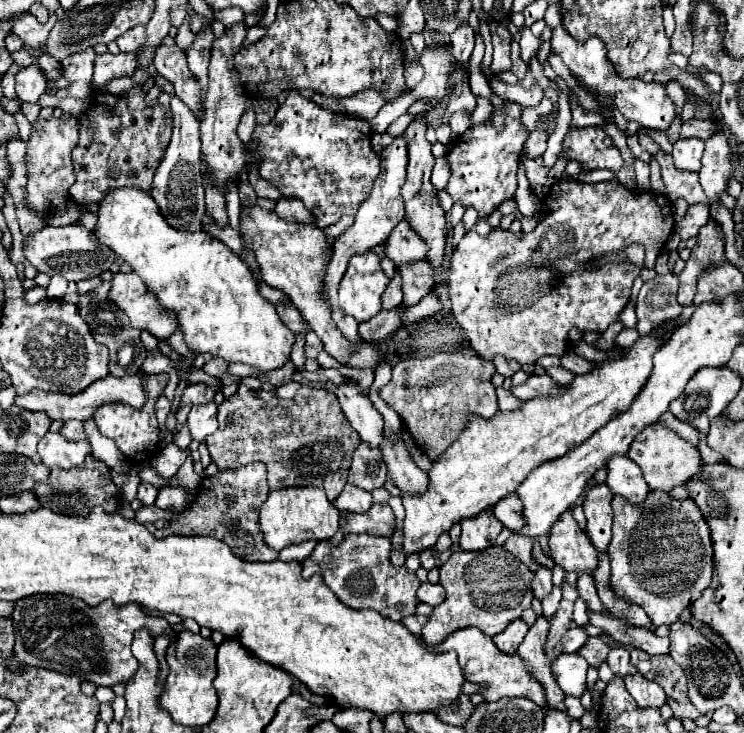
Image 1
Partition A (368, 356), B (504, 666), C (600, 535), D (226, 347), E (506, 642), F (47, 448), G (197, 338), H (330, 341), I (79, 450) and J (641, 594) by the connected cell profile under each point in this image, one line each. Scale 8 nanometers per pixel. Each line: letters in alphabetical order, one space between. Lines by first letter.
A H
B
C
D G
E
F I
J

